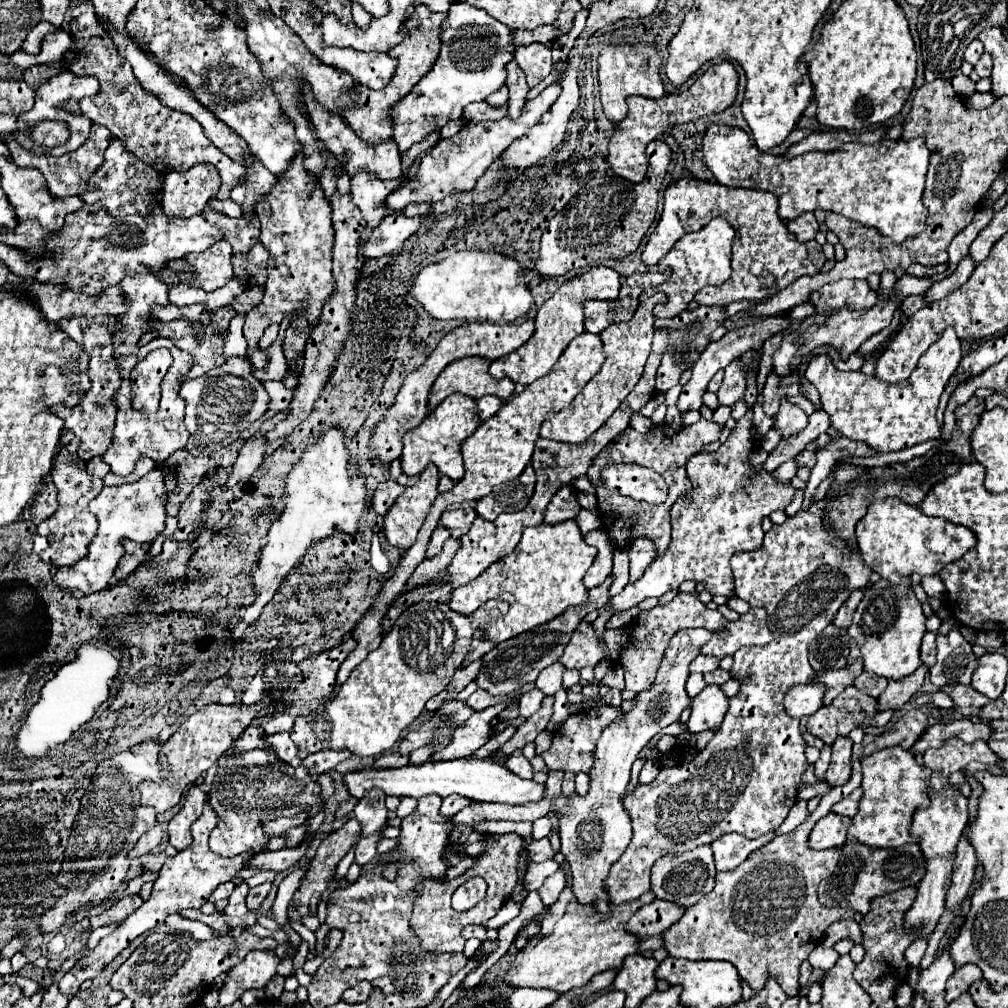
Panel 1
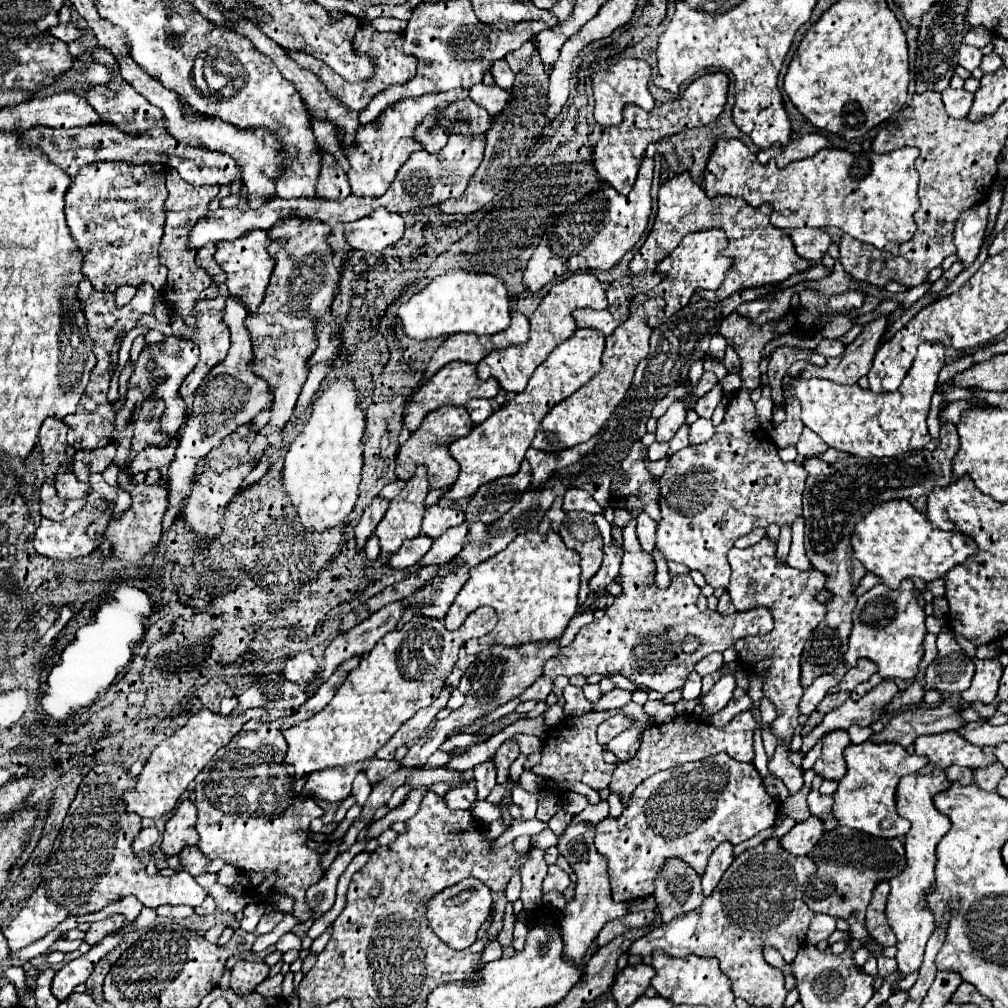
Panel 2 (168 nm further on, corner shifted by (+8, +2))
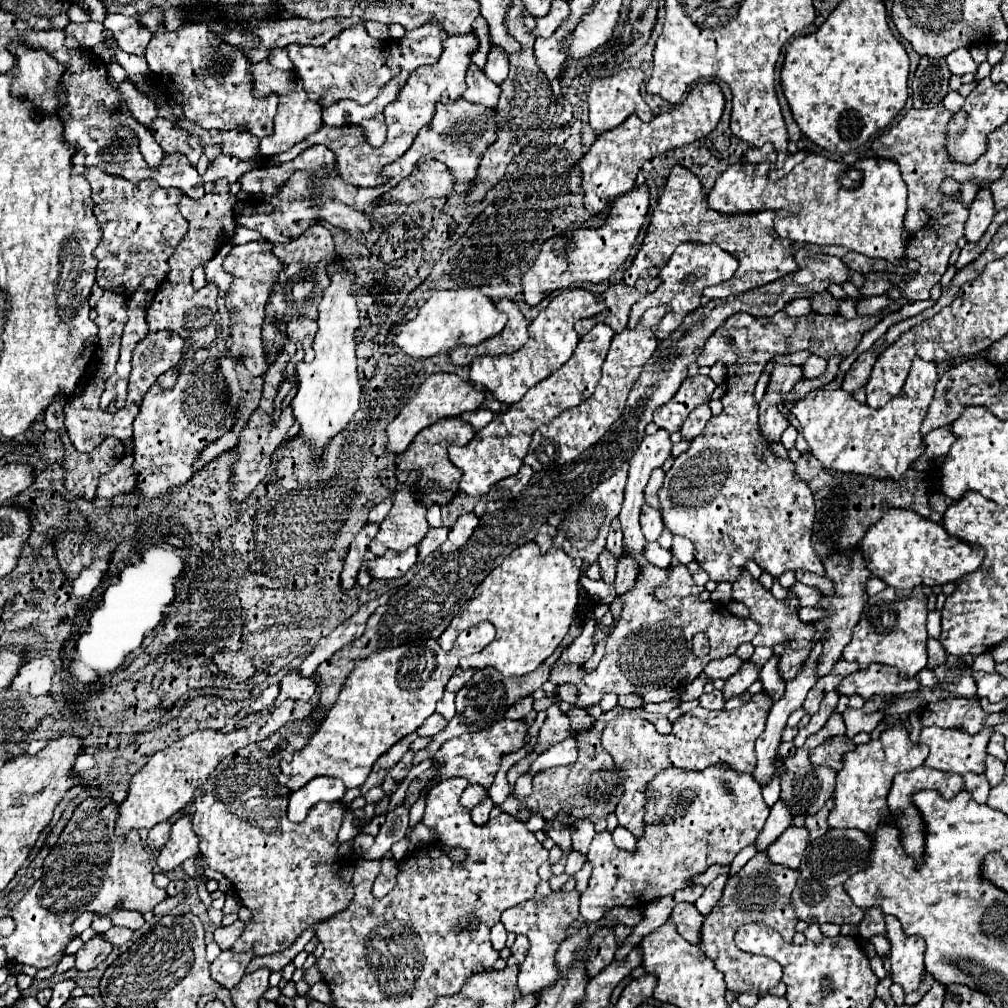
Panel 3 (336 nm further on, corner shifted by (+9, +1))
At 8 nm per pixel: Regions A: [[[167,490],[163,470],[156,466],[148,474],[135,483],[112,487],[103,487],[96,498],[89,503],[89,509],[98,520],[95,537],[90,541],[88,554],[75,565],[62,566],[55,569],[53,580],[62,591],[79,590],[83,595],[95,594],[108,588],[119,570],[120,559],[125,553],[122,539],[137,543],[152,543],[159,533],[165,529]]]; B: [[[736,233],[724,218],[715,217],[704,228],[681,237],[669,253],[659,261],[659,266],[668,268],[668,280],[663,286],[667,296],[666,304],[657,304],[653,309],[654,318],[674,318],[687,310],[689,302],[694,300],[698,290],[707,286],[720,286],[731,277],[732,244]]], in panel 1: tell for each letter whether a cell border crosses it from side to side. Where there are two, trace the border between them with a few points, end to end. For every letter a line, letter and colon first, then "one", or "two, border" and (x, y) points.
A: one
B: one

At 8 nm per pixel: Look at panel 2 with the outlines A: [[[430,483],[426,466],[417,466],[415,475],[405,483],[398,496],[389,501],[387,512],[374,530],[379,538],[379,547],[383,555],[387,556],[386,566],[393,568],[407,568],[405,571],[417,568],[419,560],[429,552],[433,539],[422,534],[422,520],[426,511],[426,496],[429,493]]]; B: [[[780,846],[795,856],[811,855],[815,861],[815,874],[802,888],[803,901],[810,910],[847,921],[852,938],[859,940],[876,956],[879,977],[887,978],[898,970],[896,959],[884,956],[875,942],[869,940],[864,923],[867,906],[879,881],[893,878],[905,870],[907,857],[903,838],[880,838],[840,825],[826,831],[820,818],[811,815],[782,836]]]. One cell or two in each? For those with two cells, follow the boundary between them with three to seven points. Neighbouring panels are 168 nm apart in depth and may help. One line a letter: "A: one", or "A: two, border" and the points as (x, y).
A: two, border (421, 533), (405, 540), (396, 552), (387, 556)
B: two, border (826, 831), (815, 843), (810, 854)

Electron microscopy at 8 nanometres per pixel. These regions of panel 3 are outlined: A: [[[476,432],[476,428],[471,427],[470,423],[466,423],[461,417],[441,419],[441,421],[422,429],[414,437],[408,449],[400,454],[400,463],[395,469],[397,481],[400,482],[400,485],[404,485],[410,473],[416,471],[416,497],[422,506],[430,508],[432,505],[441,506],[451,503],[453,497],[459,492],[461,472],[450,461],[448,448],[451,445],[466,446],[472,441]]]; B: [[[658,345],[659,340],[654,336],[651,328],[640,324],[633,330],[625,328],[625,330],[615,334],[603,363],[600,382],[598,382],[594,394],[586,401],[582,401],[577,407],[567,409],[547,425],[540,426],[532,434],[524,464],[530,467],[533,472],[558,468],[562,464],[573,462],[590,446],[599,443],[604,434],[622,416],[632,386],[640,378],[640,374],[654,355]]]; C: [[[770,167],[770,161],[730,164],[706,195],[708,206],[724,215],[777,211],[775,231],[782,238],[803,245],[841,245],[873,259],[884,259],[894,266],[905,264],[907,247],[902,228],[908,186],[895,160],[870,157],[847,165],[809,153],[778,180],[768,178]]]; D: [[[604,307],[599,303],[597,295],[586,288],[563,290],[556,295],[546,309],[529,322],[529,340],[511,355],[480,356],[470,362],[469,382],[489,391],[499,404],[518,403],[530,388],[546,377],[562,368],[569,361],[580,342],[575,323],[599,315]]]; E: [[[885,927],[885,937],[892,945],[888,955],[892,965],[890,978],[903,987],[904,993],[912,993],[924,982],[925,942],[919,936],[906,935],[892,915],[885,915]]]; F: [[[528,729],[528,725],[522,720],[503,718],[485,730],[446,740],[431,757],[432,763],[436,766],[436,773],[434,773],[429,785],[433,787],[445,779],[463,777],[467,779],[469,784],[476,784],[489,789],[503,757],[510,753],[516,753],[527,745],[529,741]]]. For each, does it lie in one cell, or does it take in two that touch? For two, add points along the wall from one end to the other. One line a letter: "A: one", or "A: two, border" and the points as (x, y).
A: one
B: one
C: one
D: one
E: one
F: one

